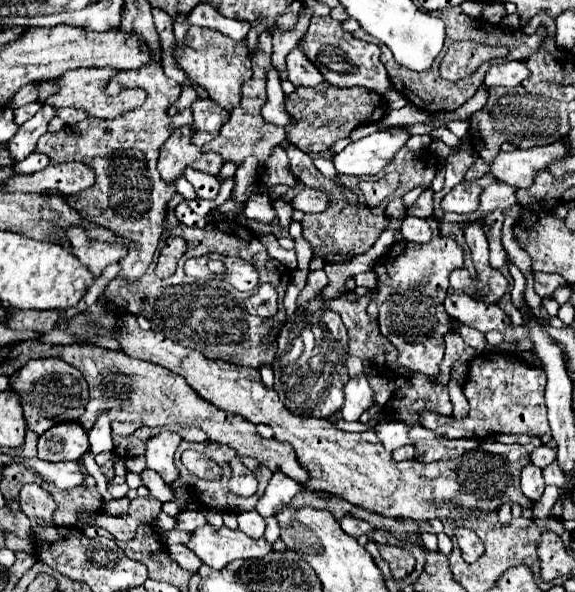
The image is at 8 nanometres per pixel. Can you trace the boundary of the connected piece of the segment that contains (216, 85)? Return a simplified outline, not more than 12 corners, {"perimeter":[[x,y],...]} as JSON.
{"perimeter":[[191,26],[181,70],[225,110],[253,74],[249,48]]}

